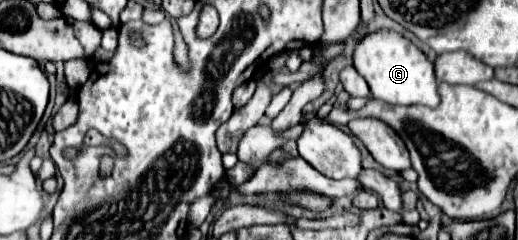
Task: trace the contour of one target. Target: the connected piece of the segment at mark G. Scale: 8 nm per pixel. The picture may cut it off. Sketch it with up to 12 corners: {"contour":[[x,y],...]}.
{"contour":[[402,34],[356,44],[374,98],[438,106],[432,62]]}

